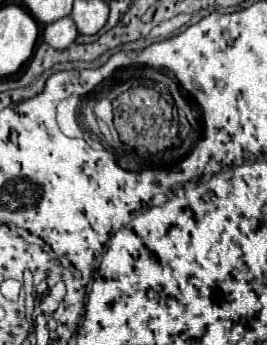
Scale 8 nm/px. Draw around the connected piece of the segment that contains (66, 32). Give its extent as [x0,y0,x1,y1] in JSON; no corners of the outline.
[43,16,79,50]

